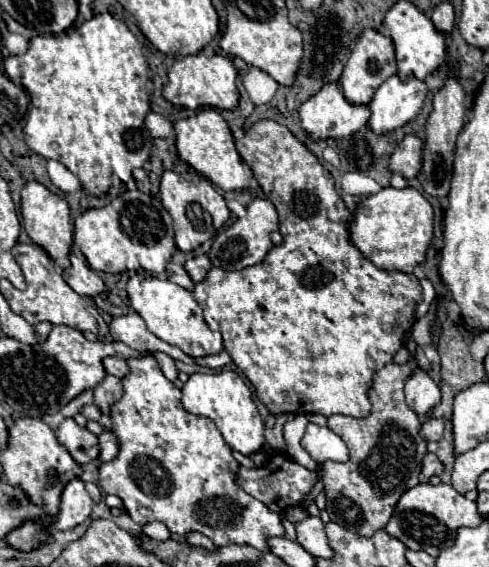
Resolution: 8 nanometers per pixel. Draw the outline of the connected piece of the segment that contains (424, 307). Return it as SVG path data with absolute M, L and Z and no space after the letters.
M423 278L419 284L421 284L421 290L423 290L423 300L421 300L421 304L417 306L417 312L415 312L417 318L421 318L429 310L431 302L435 300L435 288L433 288L433 284L427 278Z

